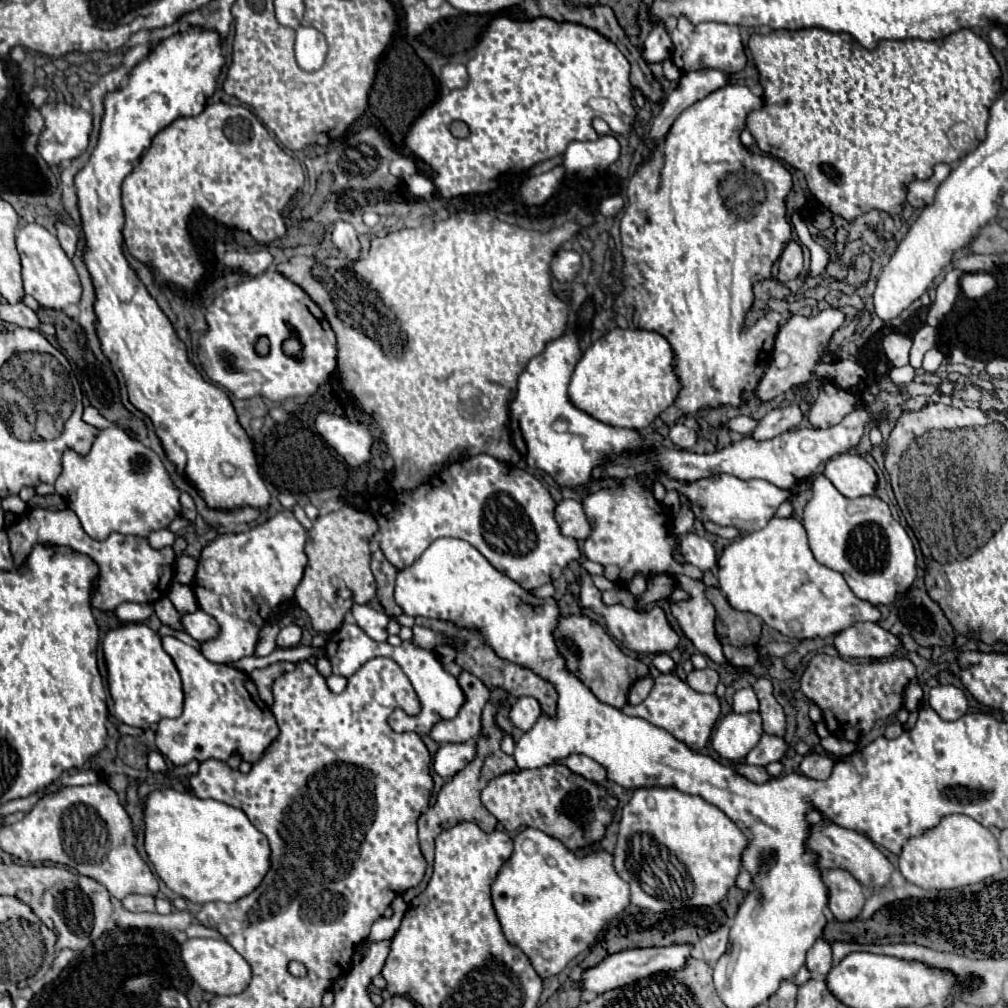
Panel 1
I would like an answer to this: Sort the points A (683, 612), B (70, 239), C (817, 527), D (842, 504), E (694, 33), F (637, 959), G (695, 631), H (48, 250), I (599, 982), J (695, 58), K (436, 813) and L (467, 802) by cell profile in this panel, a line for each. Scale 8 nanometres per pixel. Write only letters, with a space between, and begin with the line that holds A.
A G
B
C D
E J
F I
H
K L

